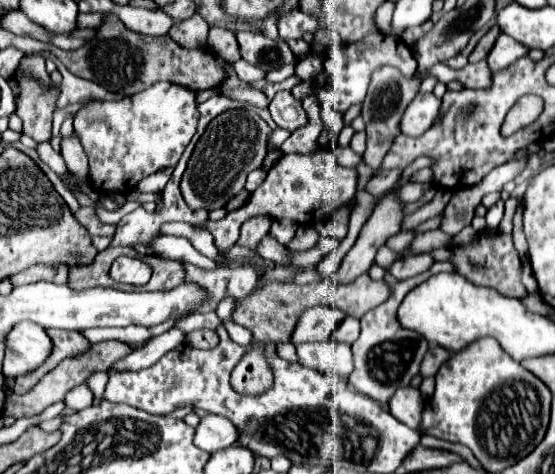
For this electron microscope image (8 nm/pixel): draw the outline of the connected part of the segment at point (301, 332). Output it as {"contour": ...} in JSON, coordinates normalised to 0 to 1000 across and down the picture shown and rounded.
{"contour":[[[564,646],[539,667],[532,696],[524,705],[524,722],[532,730],[546,722],[586,722],[596,713],[600,692],[607,692],[607,684],[618,671],[618,658],[607,650]]]}

